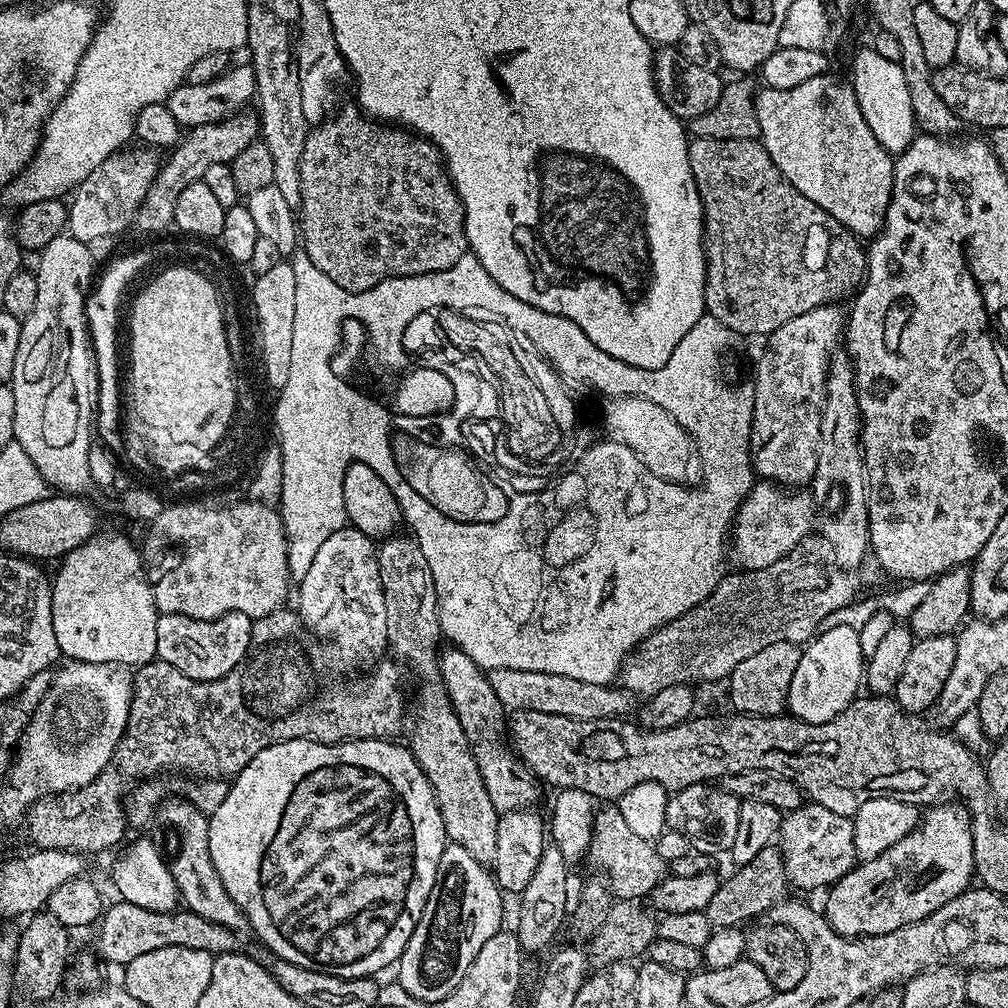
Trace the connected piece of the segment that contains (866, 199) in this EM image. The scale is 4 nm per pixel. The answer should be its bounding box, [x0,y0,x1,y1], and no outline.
[755,74,893,238]

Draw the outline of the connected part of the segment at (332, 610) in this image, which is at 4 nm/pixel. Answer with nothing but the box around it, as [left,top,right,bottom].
[295,526,388,662]

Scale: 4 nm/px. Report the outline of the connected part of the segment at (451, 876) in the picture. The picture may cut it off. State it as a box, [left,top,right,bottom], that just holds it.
[398,842,504,1006]

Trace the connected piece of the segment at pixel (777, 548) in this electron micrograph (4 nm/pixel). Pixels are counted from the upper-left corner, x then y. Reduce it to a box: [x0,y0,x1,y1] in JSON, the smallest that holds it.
[730,482,816,571]

